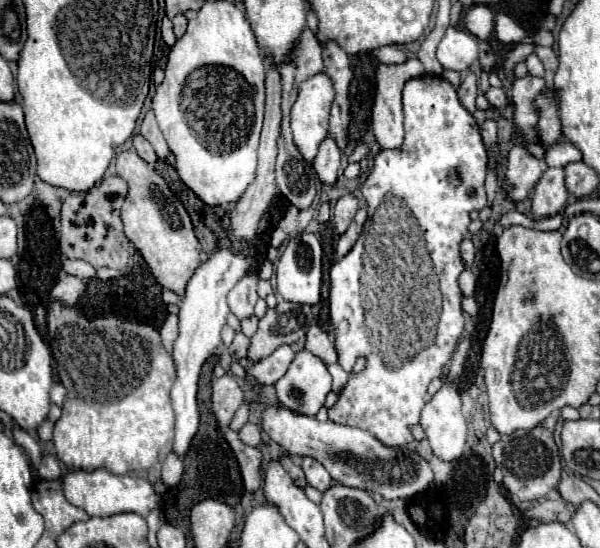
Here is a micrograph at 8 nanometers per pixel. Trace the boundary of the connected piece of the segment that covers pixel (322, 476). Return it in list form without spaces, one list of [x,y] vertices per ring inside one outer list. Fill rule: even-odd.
[[[305,456],[305,458],[301,460],[301,468],[303,468],[303,472],[305,472],[305,478],[307,478],[307,484],[309,484],[309,486],[325,492],[325,490],[333,484],[329,472],[327,472],[327,470],[323,468],[323,464],[319,464],[315,458]]]

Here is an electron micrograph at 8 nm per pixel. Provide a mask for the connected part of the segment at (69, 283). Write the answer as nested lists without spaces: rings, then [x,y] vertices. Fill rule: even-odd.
[[[67,276],[53,286],[51,298],[53,298],[53,302],[59,302],[63,306],[71,306],[79,300],[81,292],[85,292],[85,282],[75,276]]]

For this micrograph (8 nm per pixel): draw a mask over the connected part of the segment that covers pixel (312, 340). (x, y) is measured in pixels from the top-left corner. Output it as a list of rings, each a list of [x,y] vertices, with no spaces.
[[[313,324],[307,330],[307,342],[305,348],[313,354],[317,354],[325,364],[335,364],[337,362],[337,350],[335,350],[335,340],[321,330],[317,324]]]

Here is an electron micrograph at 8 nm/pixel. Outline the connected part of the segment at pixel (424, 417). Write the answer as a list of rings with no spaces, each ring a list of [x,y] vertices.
[[[445,382],[443,388],[431,398],[431,402],[427,402],[421,410],[421,420],[419,420],[421,428],[427,434],[427,440],[431,444],[433,454],[443,460],[443,462],[455,462],[463,450],[465,450],[465,440],[467,440],[467,422],[461,414],[461,398],[457,392],[455,384]]]

